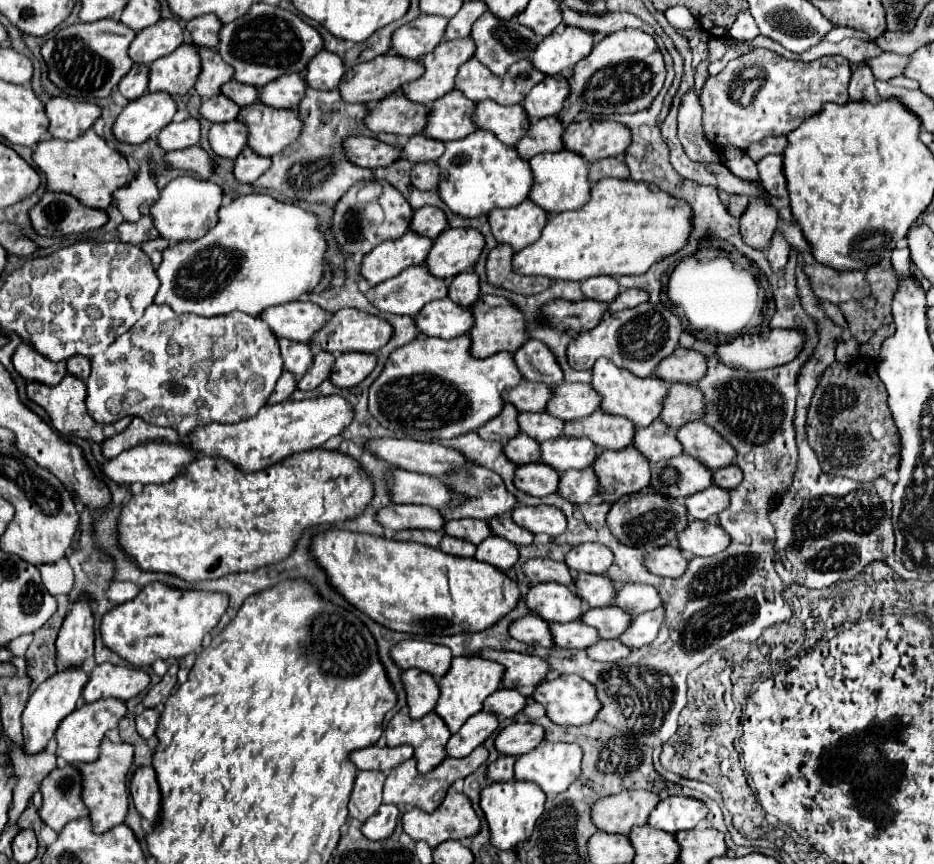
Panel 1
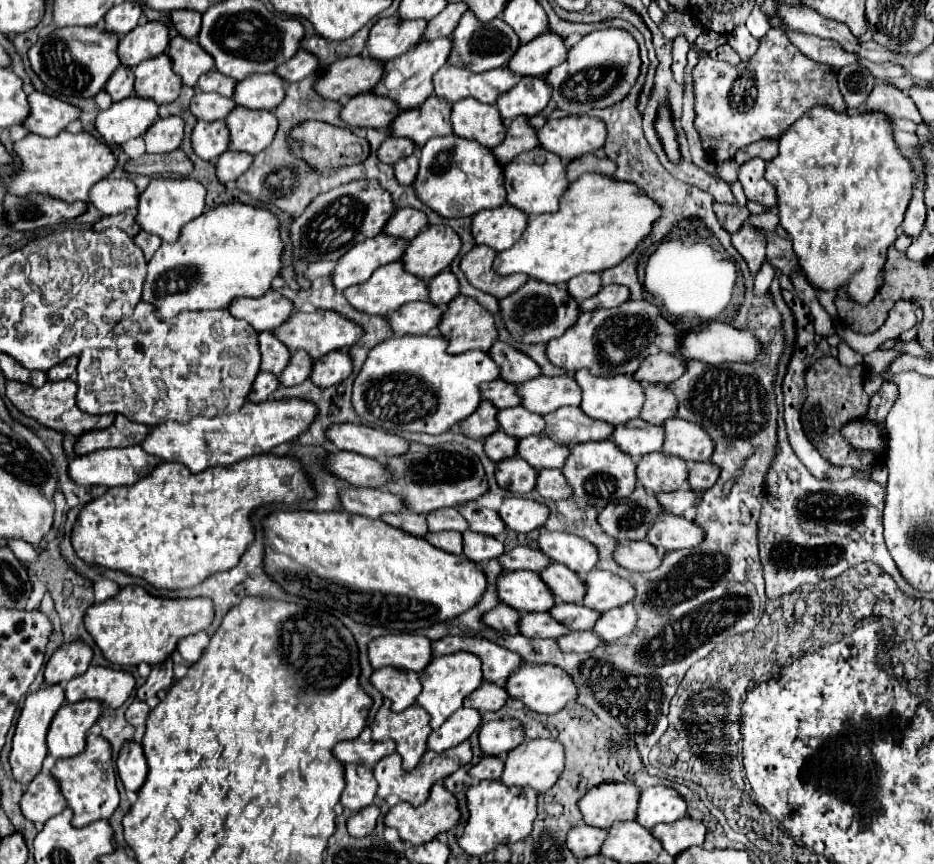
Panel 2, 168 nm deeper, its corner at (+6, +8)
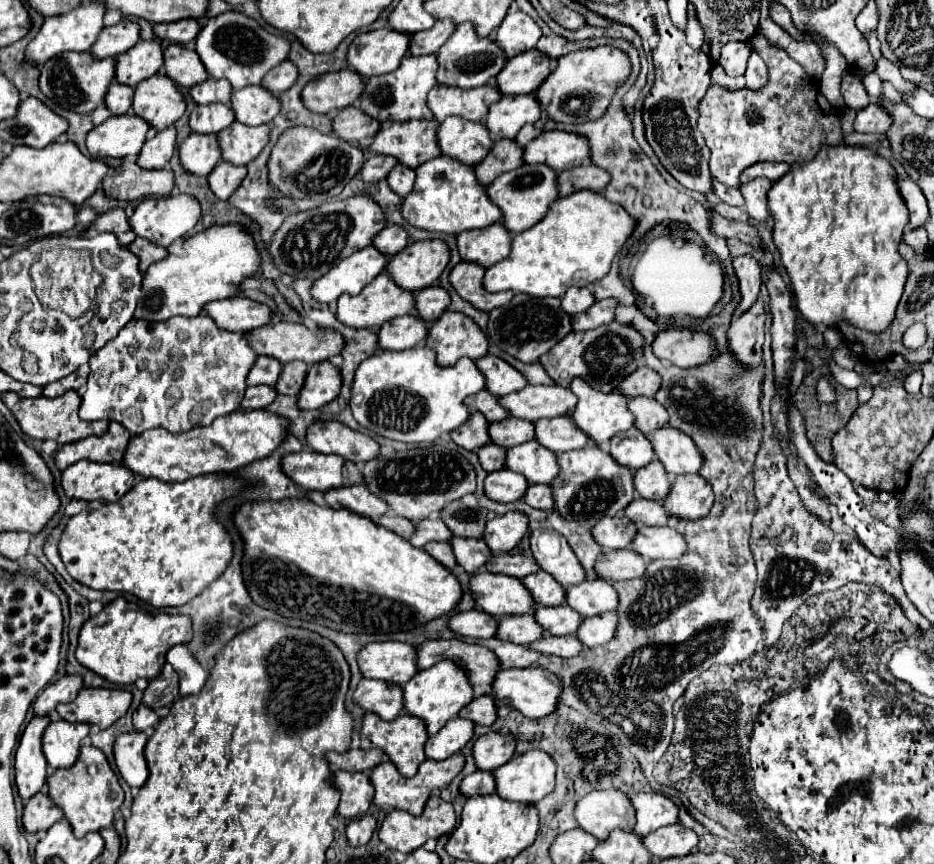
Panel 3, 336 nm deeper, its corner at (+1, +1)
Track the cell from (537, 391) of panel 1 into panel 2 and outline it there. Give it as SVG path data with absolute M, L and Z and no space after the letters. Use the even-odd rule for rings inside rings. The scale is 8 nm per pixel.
M494 379L490 383L484 383L480 387L482 397L492 401L498 409L508 409L508 407L516 407L520 405L518 393L516 393L516 385L506 383L504 379Z

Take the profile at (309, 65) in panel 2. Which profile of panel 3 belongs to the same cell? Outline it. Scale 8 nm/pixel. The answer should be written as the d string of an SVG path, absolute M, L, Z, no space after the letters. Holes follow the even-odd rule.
M285 60L277 68L265 74L261 86L267 86L267 90L271 90L273 94L281 94L283 90L289 90L295 80L297 80L297 68Z

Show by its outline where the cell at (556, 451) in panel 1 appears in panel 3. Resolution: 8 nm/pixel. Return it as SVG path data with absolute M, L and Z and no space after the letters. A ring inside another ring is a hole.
M535 440L509 448L505 456L505 468L523 474L529 484L549 484L559 472L555 454L539 446Z

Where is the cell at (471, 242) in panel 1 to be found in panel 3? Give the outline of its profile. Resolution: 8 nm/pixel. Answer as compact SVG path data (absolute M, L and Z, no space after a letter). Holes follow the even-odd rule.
M443 240L411 242L387 262L387 274L403 290L419 292L431 286L449 262L449 248Z

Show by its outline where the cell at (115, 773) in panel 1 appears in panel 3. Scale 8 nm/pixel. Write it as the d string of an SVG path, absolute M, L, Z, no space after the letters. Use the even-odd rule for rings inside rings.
M83 746L79 752L77 762L71 768L55 770L51 776L47 776L47 794L49 798L63 810L65 818L69 820L73 834L83 838L87 832L97 832L101 828L109 828L113 822L115 810L123 804L123 788L111 770L105 754L95 746ZM95 764L97 774L91 776L87 772L87 766Z

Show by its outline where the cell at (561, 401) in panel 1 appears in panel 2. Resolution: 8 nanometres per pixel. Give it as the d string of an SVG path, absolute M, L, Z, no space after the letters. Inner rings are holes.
M540 375L520 383L518 395L522 397L522 405L538 415L548 415L564 405L578 405L578 399L582 399L582 391L578 391L578 383L574 383L574 377L570 375Z

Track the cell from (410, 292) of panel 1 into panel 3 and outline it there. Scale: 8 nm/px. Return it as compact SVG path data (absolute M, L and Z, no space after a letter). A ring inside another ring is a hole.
M379 274L373 282L369 282L357 296L351 294L341 294L337 300L337 312L335 316L339 318L339 322L343 322L345 326L351 328L369 328L369 330L377 330L383 322L393 320L397 316L405 316L405 314L413 314L415 312L415 300L413 300L413 292L399 288L389 274Z

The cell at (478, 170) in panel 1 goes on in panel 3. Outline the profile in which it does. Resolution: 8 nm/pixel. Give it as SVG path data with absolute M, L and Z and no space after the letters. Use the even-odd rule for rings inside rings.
M439 156L417 166L415 172L415 186L401 202L401 214L411 226L427 232L459 234L463 230L485 228L501 220L501 210L487 198L485 186L477 182L471 166L455 162L447 156Z

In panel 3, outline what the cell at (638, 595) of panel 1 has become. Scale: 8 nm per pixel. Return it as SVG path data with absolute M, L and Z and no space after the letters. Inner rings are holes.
M607 580L581 582L579 586L567 588L565 604L581 616L597 616L617 608L617 592Z

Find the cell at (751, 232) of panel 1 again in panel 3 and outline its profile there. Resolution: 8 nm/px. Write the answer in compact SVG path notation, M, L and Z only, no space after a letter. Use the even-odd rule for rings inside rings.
M745 254L739 258L733 258L733 268L739 278L739 290L741 290L741 302L735 308L735 316L739 316L743 312L747 312L759 296L761 266L753 256Z

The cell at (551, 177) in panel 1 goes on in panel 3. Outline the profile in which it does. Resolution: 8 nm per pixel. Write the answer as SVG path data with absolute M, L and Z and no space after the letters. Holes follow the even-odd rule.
M523 164L521 168L503 173L499 178L495 178L495 182L491 182L491 186L487 186L487 196L503 212L503 226L511 234L521 234L527 228L535 226L547 214L549 204L559 198L559 194L557 194L557 174L545 164L533 164L533 166ZM515 174L519 174L519 176L516 178ZM519 178L523 178L525 184L521 184ZM523 186L527 190L519 192L519 188L523 188ZM521 194L525 194L525 196L521 196Z

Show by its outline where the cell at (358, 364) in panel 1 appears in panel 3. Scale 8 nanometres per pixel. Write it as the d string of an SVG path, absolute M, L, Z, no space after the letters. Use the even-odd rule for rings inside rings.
M319 362L309 366L305 384L299 392L297 406L301 410L317 410L327 402L335 400L341 390L341 374L329 362Z

